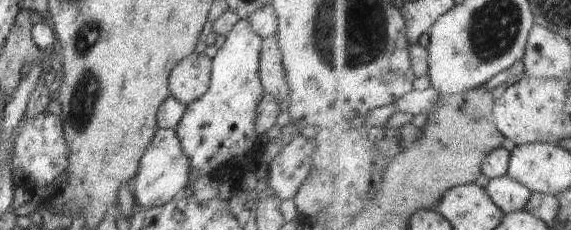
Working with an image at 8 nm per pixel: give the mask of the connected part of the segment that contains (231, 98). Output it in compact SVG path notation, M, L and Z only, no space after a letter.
M239 19L237 24L226 34L226 40L212 58L212 72L207 92L201 98L185 105L183 114L175 130L183 152L189 157L191 168L200 176L209 176L219 182L239 181L246 168L246 163L256 148L257 106L262 99L264 89L260 83L260 54L262 38L251 30L248 19Z

